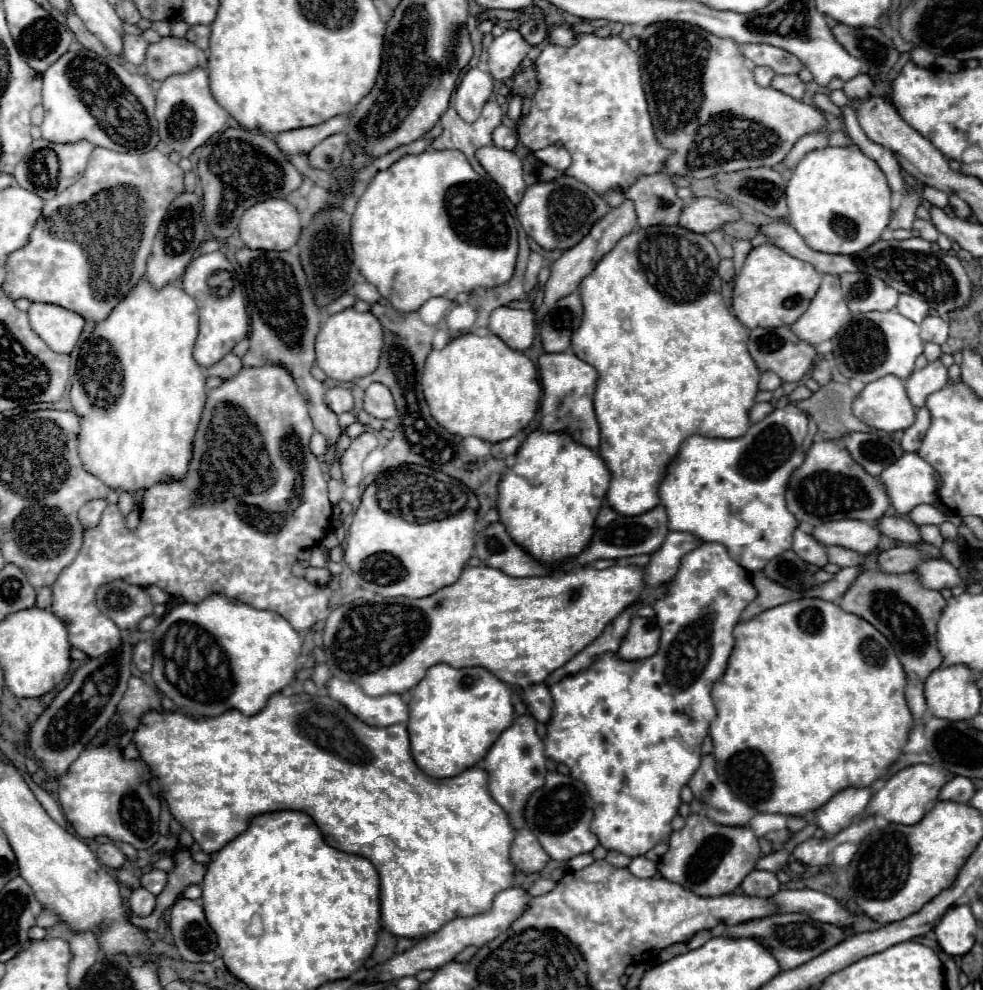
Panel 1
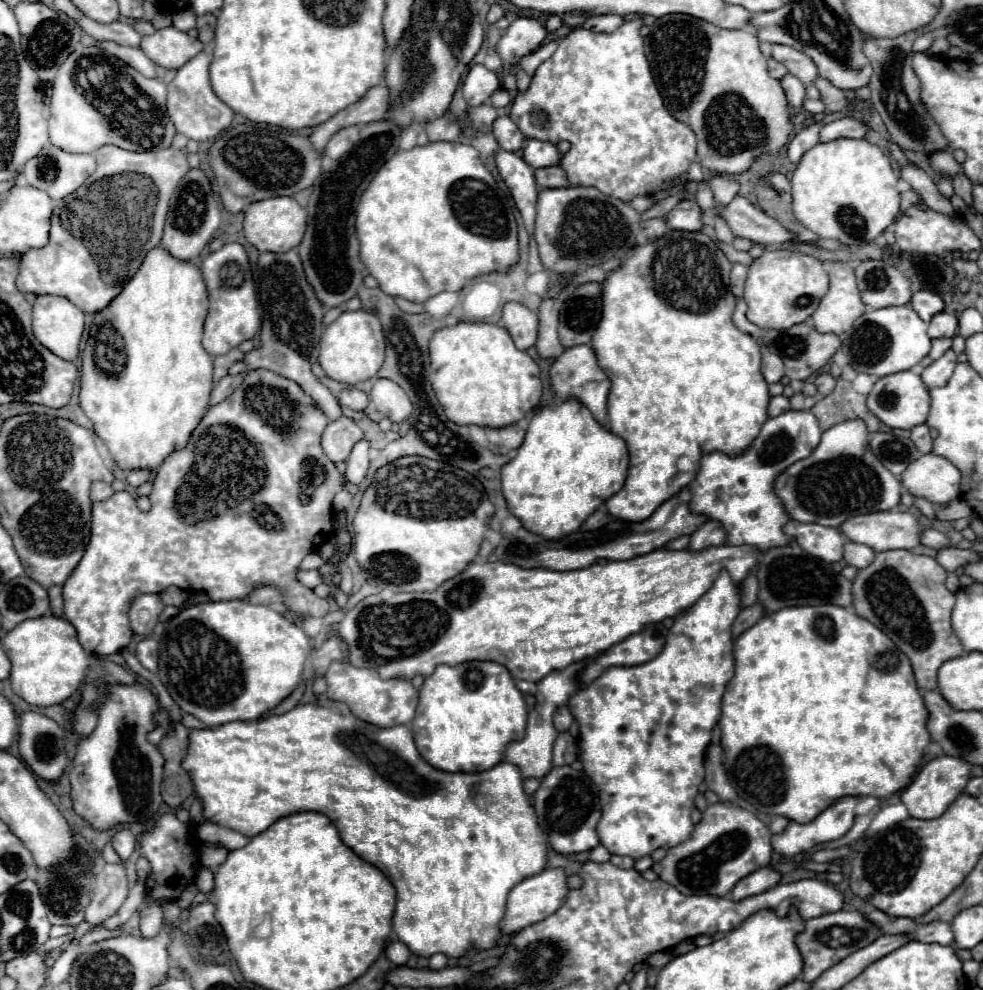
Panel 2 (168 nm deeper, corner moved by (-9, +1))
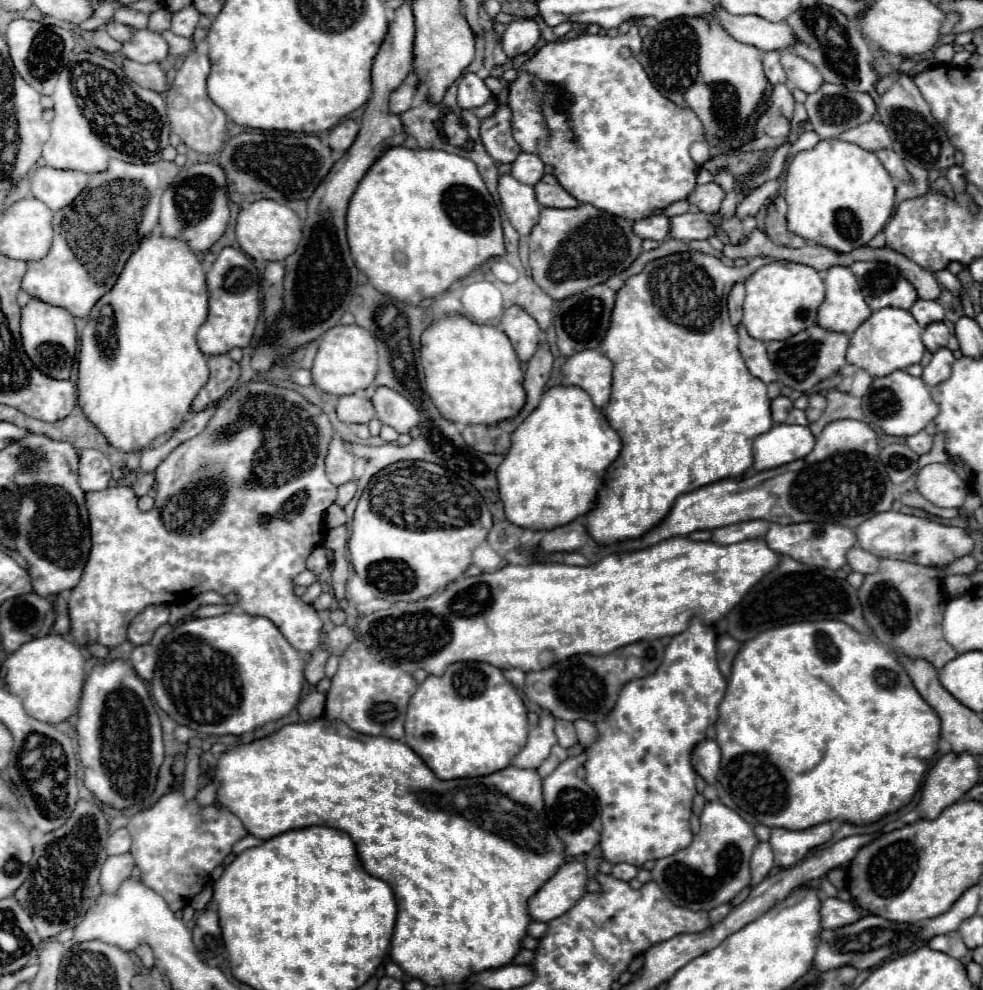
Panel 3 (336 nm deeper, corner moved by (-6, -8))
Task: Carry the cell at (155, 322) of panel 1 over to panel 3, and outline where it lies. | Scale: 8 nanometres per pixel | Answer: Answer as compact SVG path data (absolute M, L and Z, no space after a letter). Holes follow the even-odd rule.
M150 235L130 257L118 283L90 311L88 325L82 331L78 359L78 405L88 421L118 451L144 451L156 439L172 435L192 413L192 401L208 379L208 357L196 345L196 331L208 315L206 275L198 257L178 243Z

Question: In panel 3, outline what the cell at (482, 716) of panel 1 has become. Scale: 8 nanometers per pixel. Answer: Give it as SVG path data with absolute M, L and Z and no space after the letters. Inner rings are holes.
M454 663L440 677L426 677L412 695L406 717L404 743L434 771L438 779L482 777L510 765L514 755L526 745L528 717L522 695L506 681L500 669L488 663Z

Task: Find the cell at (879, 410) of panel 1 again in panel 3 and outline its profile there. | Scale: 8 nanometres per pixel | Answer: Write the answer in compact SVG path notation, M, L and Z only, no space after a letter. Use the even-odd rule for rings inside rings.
M894 371L886 377L874 379L868 395L864 397L862 409L870 425L880 427L884 433L896 437L916 435L938 415L938 405L932 401L926 383L922 383L920 377L908 375L906 371Z

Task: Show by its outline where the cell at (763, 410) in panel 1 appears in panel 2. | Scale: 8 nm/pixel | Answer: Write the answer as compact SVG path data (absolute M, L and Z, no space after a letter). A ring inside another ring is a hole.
M773 396L769 402L769 416L777 416L781 412L789 410L789 398L785 396Z

